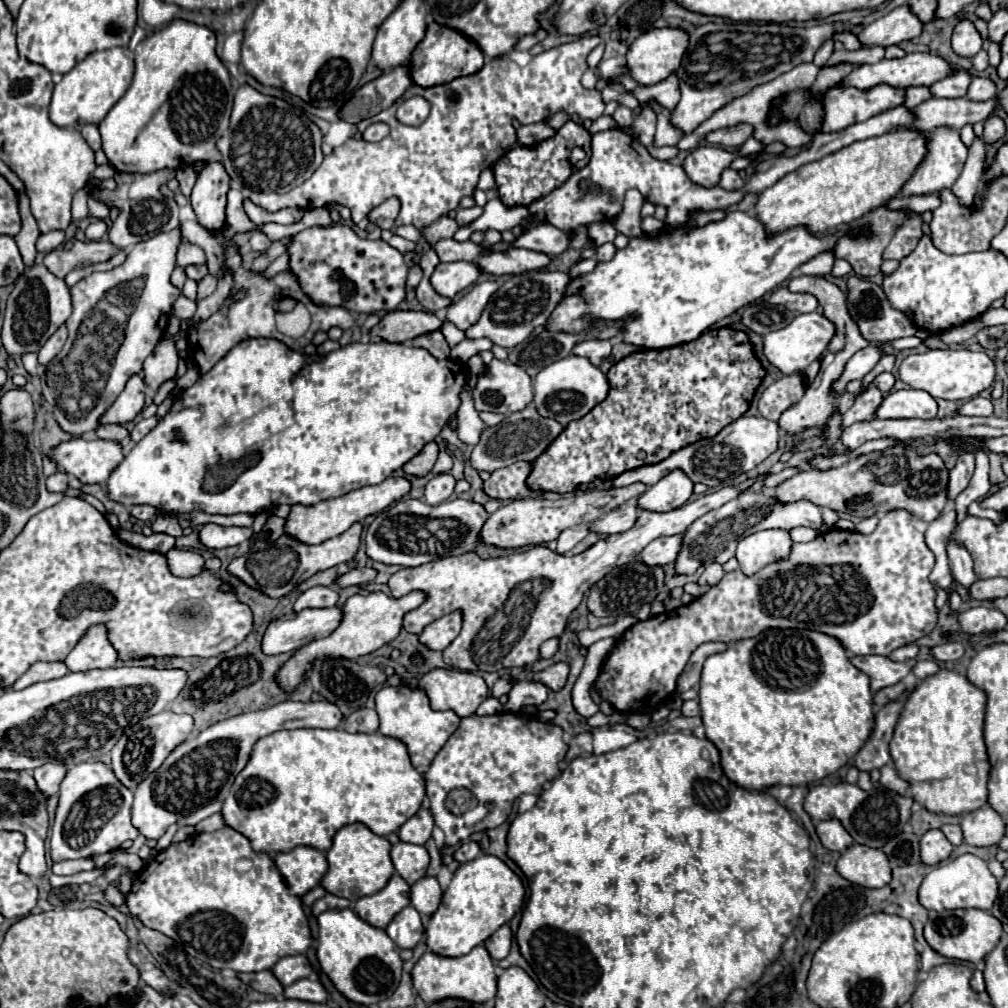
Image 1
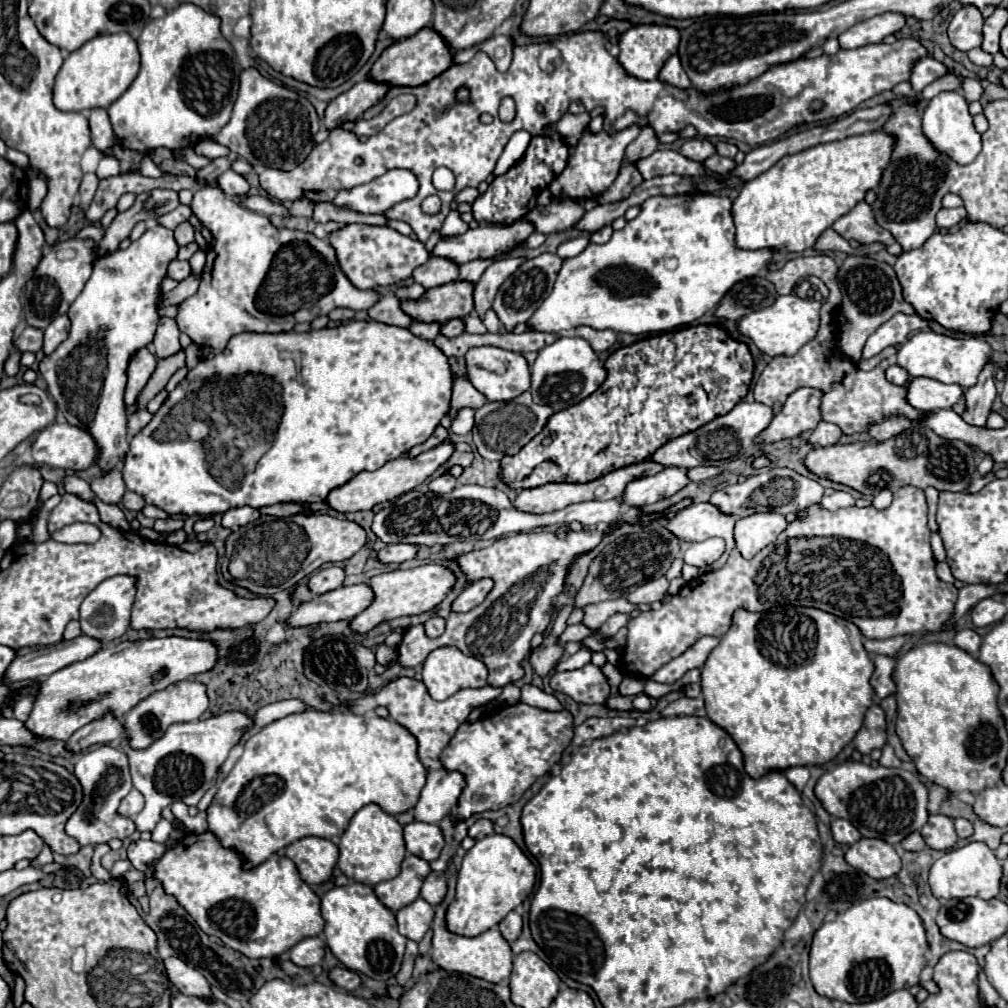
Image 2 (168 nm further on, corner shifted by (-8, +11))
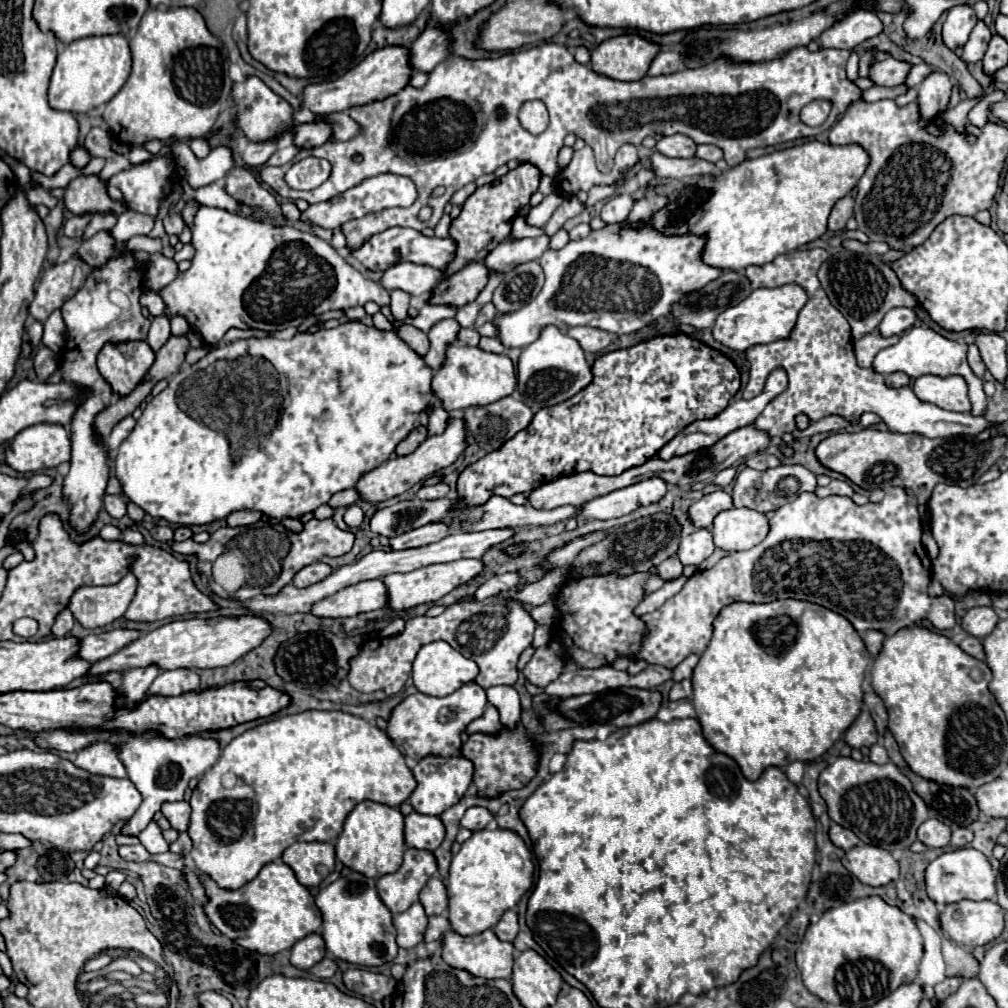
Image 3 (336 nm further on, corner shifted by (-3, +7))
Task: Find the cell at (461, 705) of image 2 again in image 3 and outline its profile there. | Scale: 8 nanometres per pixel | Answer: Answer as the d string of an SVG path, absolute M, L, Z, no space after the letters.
M474 681L462 685L458 691L446 697L428 697L424 693L414 693L404 697L390 715L388 737L412 759L420 761L424 757L454 757L460 753L460 733L468 727L472 719L478 719L486 707L486 691Z

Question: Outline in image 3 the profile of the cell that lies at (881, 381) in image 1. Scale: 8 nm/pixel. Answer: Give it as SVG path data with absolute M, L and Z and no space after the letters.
M888 373L884 379L886 379L886 385L888 387L904 387L904 385L910 385L910 377L906 373Z

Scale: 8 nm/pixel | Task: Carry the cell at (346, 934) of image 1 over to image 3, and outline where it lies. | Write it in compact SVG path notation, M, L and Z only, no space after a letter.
M352 871L322 889L316 897L316 905L322 911L322 939L326 951L336 959L358 967L382 967L394 961L398 953L396 929L392 925L392 913L376 893L376 879Z

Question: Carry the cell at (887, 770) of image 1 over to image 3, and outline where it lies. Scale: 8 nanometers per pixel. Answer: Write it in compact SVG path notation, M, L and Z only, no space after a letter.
M876 743L876 745L872 745L872 747L870 747L870 761L878 763L878 765L886 765L886 763L890 761L890 759L888 759L886 749L884 749L880 743Z

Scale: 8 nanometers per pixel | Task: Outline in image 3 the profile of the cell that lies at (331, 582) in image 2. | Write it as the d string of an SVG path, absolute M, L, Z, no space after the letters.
M316 563L316 565L308 565L304 569L300 569L300 573L296 573L294 577L294 585L296 587L308 587L308 585L314 585L314 583L320 583L324 577L332 575L332 569L330 565L326 563Z

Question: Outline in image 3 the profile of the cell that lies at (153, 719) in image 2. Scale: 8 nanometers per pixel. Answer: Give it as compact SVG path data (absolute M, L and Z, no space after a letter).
M174 669L168 673L160 673L156 677L156 681L150 685L148 695L168 695L168 697L176 697L176 695L184 695L184 693L192 693L200 687L200 679L194 671L190 669Z

